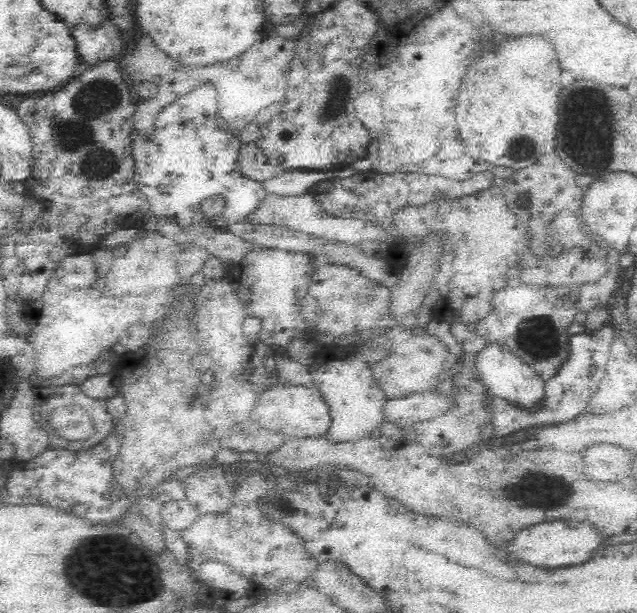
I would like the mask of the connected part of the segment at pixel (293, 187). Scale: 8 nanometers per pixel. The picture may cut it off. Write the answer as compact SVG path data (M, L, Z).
M282 171L275 177L260 183L267 190L268 195L301 195L310 193L318 182L328 180L334 174L337 173L334 171Z

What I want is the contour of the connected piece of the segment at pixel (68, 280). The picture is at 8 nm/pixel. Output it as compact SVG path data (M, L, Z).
M91 253L68 256L56 269L54 276L66 285L92 290L100 285L99 268Z

